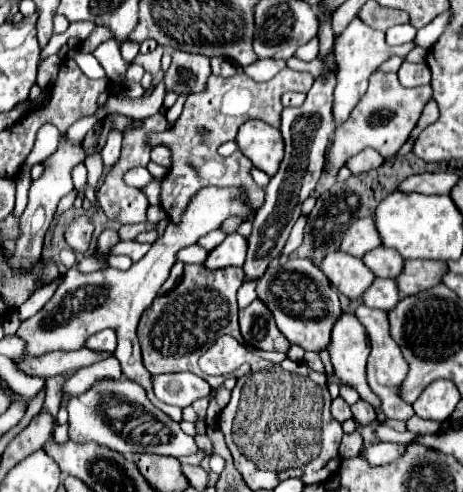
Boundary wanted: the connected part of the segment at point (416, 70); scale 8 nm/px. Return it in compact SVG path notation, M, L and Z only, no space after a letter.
M402 63L398 79L404 87L418 87L430 83L430 69L424 63Z

